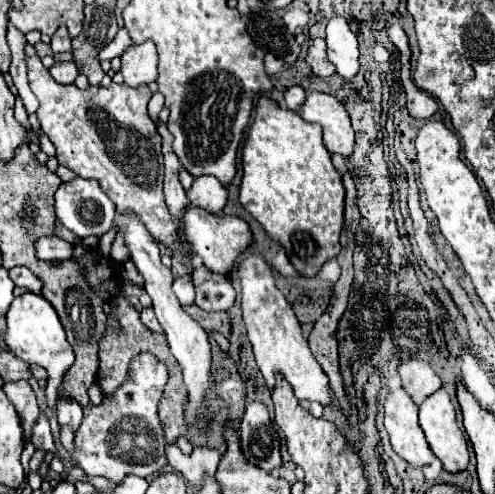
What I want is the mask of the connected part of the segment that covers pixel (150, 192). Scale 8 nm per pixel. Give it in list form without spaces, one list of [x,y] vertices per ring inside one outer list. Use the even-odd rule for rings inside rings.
[[[28,57],[26,65],[30,89],[40,101],[36,111],[38,121],[42,131],[54,143],[60,165],[66,165],[84,179],[98,179],[104,193],[108,193],[108,197],[116,203],[118,213],[134,213],[154,239],[172,249],[180,249],[182,259],[192,259],[192,255],[182,249],[176,223],[164,205],[164,163],[160,151],[160,135],[148,115],[148,101],[152,91],[146,85],[132,89],[124,83],[112,85],[110,89],[88,87],[82,91],[76,85],[56,83],[48,69],[42,65],[40,57]]]

